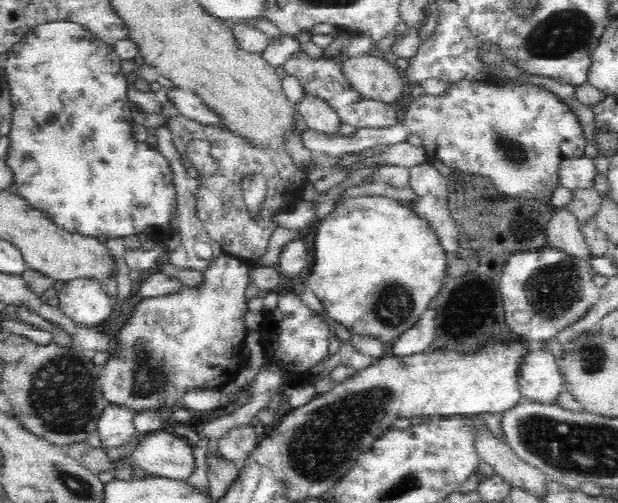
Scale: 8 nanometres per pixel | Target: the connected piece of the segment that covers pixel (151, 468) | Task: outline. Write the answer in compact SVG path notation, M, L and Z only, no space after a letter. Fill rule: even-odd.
M165 429L141 437L140 442L133 452L131 466L138 465L146 474L154 476L172 477L173 479L188 480L196 470L196 456L190 442L175 435L171 430Z

